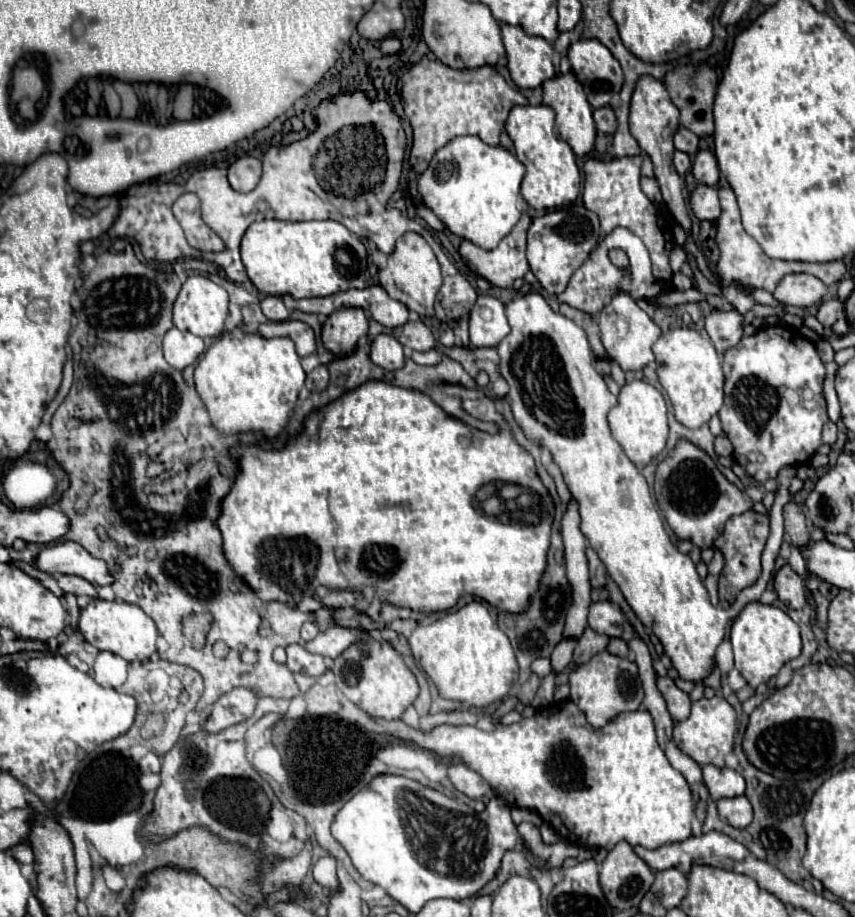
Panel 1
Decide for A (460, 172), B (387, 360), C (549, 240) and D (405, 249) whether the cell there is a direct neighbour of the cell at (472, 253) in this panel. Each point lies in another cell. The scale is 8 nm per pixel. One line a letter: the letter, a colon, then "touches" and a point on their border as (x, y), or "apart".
A: touches (500, 239)
B: apart
C: touches (525, 245)
D: apart

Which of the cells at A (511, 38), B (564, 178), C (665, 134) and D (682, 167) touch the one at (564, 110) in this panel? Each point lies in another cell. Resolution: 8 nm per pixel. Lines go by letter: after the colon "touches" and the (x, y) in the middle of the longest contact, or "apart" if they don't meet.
A: touches (547, 80)
B: touches (554, 131)
C: apart
D: apart

